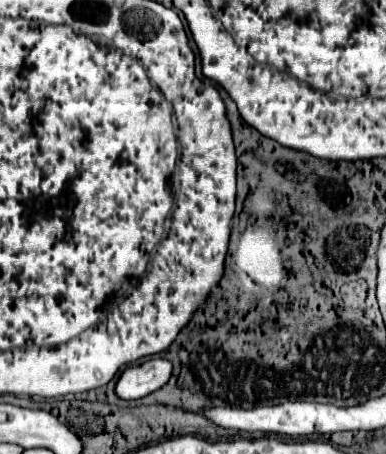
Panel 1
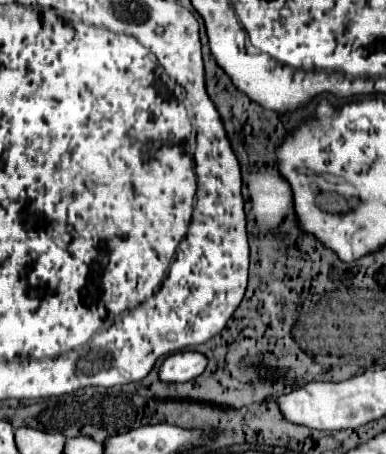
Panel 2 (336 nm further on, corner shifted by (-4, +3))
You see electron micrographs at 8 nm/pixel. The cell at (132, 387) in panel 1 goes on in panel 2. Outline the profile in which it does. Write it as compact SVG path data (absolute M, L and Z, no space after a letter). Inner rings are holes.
M183 350L167 356L159 368L161 382L189 382L207 366L207 358L195 350Z

